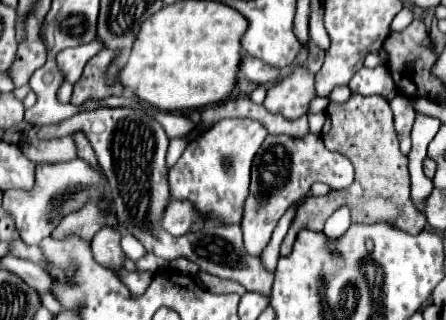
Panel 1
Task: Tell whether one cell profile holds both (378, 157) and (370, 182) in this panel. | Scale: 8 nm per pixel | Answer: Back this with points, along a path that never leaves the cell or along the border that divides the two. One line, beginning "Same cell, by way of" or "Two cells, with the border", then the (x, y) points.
Same cell, by way of (366, 170)

